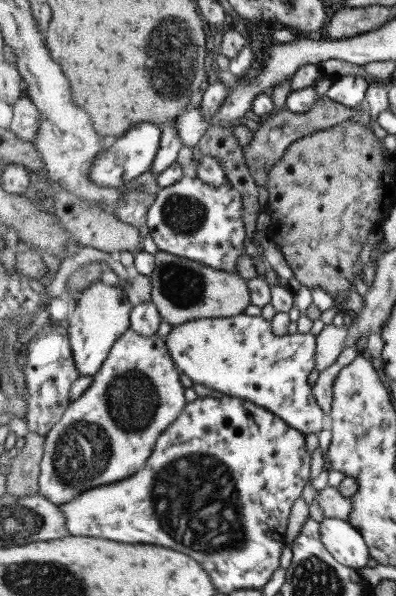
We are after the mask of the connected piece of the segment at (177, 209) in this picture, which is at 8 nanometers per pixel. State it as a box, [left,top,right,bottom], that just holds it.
[146,173,248,272]

